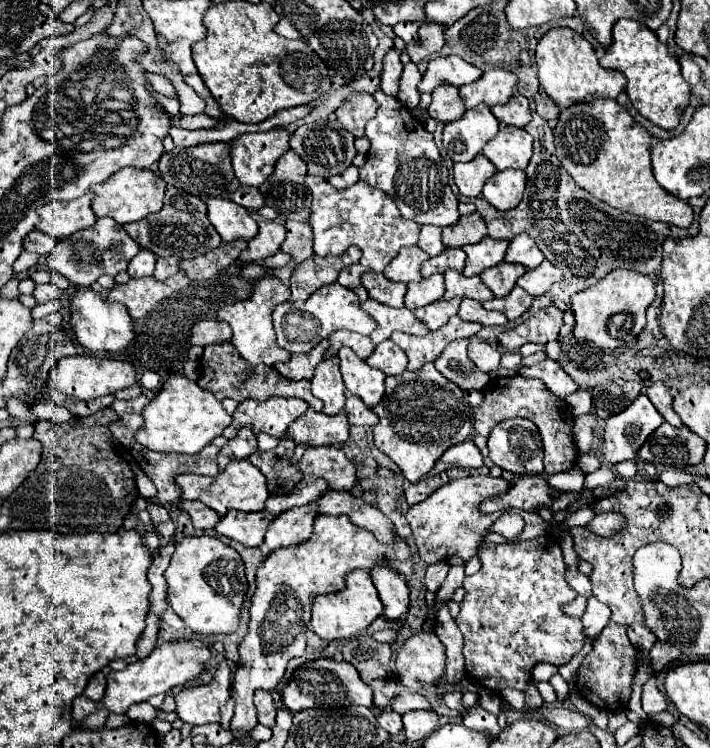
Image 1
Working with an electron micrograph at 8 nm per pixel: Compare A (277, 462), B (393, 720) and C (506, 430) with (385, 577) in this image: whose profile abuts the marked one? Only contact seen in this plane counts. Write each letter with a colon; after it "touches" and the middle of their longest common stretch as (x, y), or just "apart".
A: apart
B: apart
C: apart

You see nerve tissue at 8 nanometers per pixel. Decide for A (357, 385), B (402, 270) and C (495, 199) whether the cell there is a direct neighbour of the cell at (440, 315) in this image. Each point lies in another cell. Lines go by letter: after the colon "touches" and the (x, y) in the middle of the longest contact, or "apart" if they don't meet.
A: apart
B: apart
C: apart

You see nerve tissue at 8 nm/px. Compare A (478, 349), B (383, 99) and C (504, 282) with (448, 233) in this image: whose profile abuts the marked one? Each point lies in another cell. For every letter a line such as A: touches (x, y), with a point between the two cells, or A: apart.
A: apart
B: touches (452, 223)
C: apart

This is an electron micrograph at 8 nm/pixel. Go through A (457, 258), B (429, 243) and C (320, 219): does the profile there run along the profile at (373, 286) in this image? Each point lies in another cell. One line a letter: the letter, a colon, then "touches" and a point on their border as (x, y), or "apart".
A: apart
B: apart
C: touches (374, 271)

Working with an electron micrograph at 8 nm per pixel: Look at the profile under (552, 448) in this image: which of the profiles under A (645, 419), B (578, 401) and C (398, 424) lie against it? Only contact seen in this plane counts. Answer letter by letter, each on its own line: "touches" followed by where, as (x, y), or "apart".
A: apart
B: touches (569, 407)
C: touches (472, 420)

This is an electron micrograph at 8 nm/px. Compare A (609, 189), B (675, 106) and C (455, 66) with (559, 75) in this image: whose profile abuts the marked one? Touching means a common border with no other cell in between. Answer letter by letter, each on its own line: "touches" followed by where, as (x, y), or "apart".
A: touches (588, 100)
B: touches (616, 70)
C: apart

